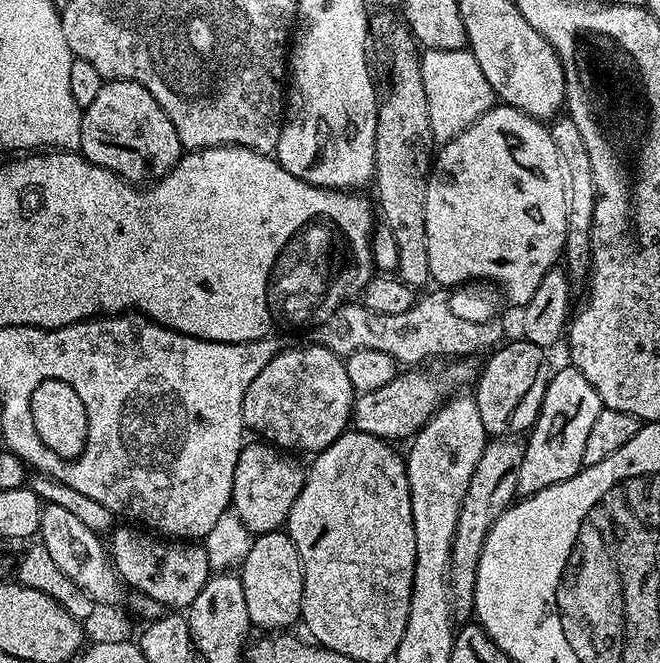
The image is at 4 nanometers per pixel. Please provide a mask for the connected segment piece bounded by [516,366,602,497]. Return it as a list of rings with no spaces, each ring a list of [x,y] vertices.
[[[567,367],[560,368],[557,372],[555,369],[549,375],[540,413],[527,433],[516,487],[521,497],[533,496],[538,490],[546,490],[546,486],[566,482],[566,478],[574,478],[574,474],[578,474],[584,467],[582,453],[586,447],[586,438],[590,435],[590,429],[598,418],[602,405],[598,390],[594,390],[594,386],[586,382],[586,378],[576,367]]]

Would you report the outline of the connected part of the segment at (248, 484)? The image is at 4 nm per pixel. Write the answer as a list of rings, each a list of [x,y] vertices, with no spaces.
[[[267,442],[245,443],[243,450],[240,451],[238,466],[234,470],[234,486],[232,487],[231,511],[235,512],[236,517],[240,519],[254,534],[261,532],[274,532],[285,527],[290,506],[294,506],[294,498],[304,485],[305,465],[299,464],[295,455],[281,450]]]

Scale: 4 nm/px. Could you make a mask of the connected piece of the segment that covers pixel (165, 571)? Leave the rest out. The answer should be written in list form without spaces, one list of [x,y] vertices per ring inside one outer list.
[[[125,524],[115,527],[108,540],[108,550],[117,575],[131,588],[140,590],[143,597],[172,610],[192,606],[194,598],[212,574],[206,550],[198,542],[177,541],[150,533],[141,527]]]

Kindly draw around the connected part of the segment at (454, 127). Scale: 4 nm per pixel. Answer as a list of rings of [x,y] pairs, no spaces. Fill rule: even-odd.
[[[467,47],[458,50],[427,49],[420,57],[422,70],[422,90],[426,90],[426,106],[430,110],[430,130],[437,145],[449,144],[458,134],[462,134],[482,114],[489,112],[497,103],[478,58]]]

